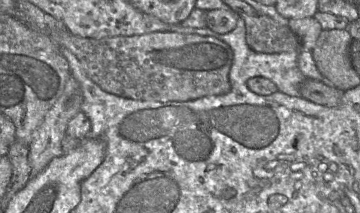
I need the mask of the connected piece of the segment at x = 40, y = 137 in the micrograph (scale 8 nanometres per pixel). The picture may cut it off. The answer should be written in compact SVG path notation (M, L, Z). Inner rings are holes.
M70 76L62 95L33 132L29 144L31 177L42 172L51 160L64 154L62 139L66 134L67 124L81 111L82 103L81 86L73 76Z

